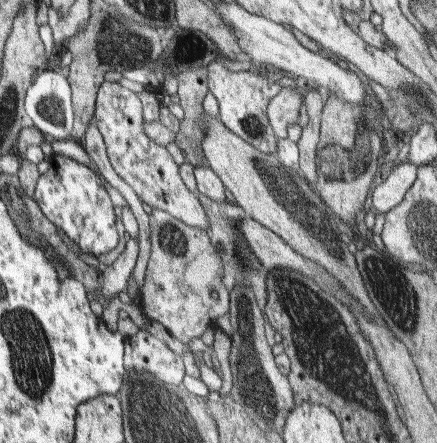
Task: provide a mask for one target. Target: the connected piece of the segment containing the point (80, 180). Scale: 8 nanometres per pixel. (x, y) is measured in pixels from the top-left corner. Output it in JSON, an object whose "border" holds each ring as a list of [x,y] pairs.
{"border":[[[54,154],[50,162],[50,170],[40,176],[32,198],[47,220],[63,230],[70,240],[90,255],[103,256],[118,248],[120,235],[114,224],[114,206],[100,178],[90,168],[76,164],[66,156]]]}

